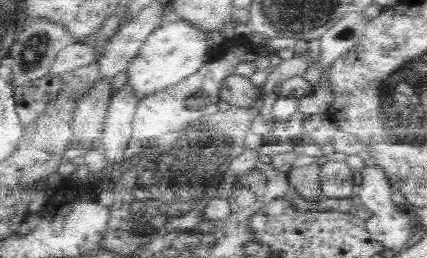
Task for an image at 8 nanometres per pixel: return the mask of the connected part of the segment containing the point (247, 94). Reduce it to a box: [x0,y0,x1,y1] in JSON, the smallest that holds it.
[220,74,264,111]

